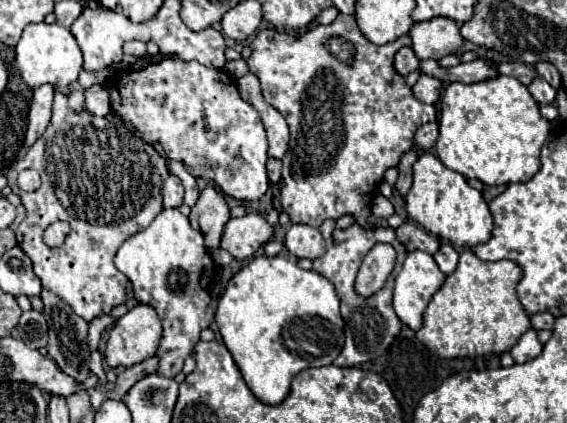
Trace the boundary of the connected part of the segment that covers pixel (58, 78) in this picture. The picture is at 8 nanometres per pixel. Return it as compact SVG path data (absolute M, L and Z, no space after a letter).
M46 22L28 24L22 32L20 42L16 44L16 66L22 80L30 88L38 88L46 82L58 88L66 88L78 80L78 74L82 70L82 52L68 28Z

